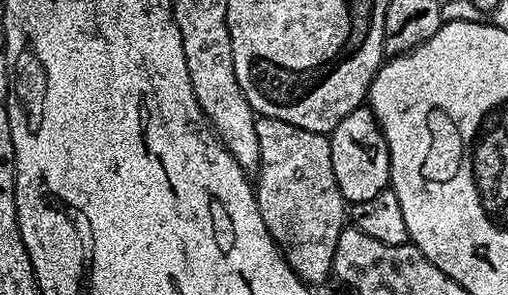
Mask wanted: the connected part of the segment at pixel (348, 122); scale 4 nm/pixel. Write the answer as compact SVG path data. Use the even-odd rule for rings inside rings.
M363 105L350 115L344 116L338 127L329 133L328 138L331 143L331 163L334 166L335 179L345 202L353 205L374 199L374 196L389 186L391 169L388 144L371 109Z

